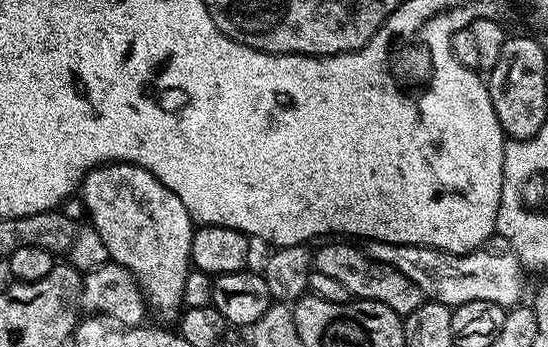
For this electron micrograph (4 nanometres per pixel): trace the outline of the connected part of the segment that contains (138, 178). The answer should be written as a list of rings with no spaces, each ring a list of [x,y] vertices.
[[[101,164],[84,175],[84,183],[78,189],[84,201],[84,210],[91,227],[106,242],[111,263],[120,264],[138,282],[147,307],[152,308],[164,320],[175,321],[182,311],[182,286],[192,263],[192,215],[178,202],[178,194],[166,190],[150,170],[133,164]]]

